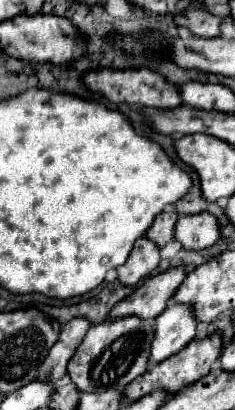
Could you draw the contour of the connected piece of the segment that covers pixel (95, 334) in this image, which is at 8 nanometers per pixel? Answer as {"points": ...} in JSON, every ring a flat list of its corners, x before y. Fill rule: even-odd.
{"points":[[136,316,120,320,104,320,88,330,80,348,68,362,68,376,78,392,100,392,100,390,122,390,134,378,148,368,148,350,154,334,152,320,140,320]]}

